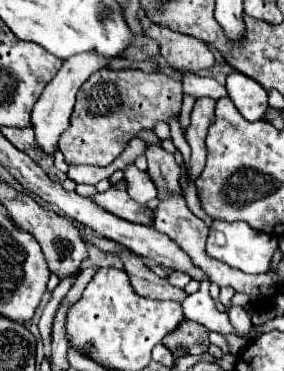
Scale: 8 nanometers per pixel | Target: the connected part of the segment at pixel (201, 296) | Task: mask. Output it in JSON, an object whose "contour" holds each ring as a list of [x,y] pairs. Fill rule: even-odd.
{"contour":[[[203,279],[200,281],[198,292],[189,294],[182,302],[184,316],[205,326],[208,330],[220,332],[220,334],[230,334],[234,328],[230,326],[230,320],[226,312],[221,313],[217,310],[209,294],[210,281]],[[192,300],[192,306],[190,306]]]}

